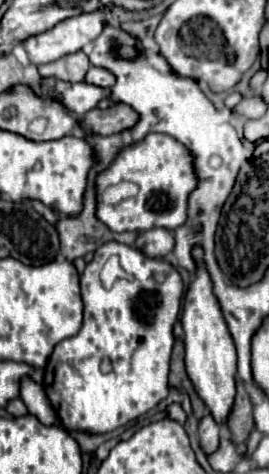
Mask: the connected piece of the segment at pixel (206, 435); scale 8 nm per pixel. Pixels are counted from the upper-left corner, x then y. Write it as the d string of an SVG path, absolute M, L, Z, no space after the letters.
M206 414L202 420L200 420L200 446L206 454L214 452L218 448L218 432L220 432L220 426L218 422L212 418L212 414Z

